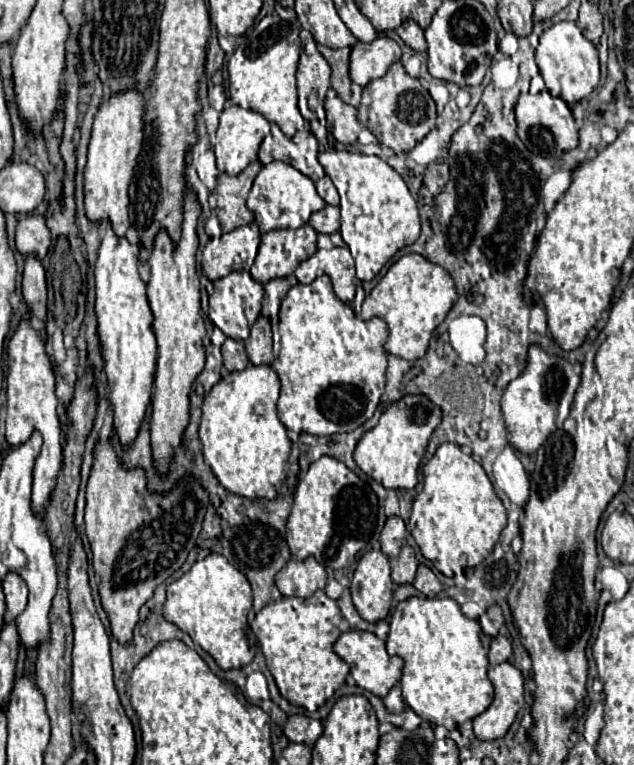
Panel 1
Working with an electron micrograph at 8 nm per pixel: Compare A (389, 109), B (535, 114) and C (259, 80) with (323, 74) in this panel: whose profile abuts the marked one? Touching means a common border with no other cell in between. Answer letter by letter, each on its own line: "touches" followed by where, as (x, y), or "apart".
A: apart
B: apart
C: touches (296, 69)

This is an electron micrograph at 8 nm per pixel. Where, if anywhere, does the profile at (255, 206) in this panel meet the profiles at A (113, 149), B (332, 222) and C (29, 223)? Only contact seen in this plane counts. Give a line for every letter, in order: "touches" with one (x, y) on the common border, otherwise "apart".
A: apart
B: touches (314, 211)
C: apart

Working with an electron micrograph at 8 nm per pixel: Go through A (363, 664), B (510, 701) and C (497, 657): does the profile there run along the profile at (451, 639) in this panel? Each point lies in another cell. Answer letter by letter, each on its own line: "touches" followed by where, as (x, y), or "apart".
A: touches (395, 655)
B: touches (493, 694)
C: touches (487, 654)

